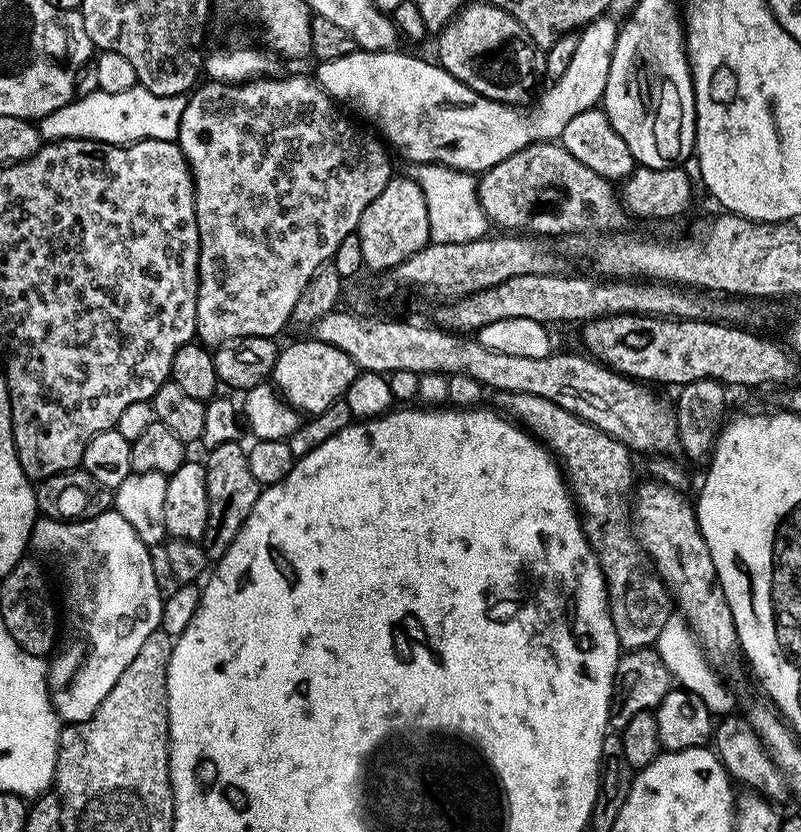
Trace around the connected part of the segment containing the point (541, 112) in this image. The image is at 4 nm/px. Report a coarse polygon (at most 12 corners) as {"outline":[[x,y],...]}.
{"outline":[[617,21],[531,106],[401,50],[314,79],[413,165],[483,174],[603,101]]}

